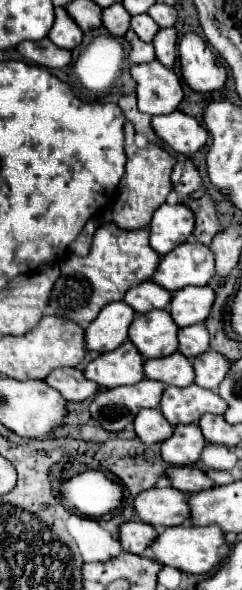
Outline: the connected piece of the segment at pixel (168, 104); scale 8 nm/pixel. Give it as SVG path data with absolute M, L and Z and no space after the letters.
M158 60L132 66L130 74L138 82L138 110L144 114L172 114L184 98L178 74L170 68L164 68L164 64Z

